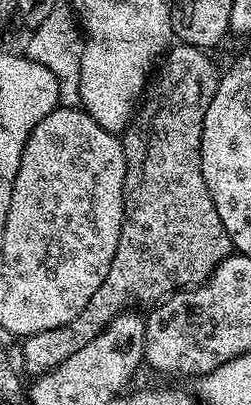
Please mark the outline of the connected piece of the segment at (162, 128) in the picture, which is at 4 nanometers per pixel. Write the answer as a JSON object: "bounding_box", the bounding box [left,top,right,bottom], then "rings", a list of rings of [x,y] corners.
{"bounding_box":[22,44,234,376],"rings":[[[183,44],[173,45],[163,55],[154,77],[146,87],[146,93],[143,95],[132,121],[128,123],[128,129],[122,134],[124,155],[126,156],[126,180],[124,181],[124,223],[122,224],[122,236],[118,236],[120,258],[110,260],[110,272],[106,272],[106,280],[102,280],[102,288],[98,288],[98,292],[94,292],[94,296],[90,296],[90,304],[86,304],[86,308],[82,308],[82,312],[78,312],[78,316],[74,316],[74,320],[70,320],[70,324],[62,324],[58,328],[46,328],[42,332],[29,334],[23,339],[24,366],[22,362],[22,370],[25,375],[39,376],[58,368],[58,364],[62,364],[62,360],[74,356],[74,352],[79,352],[85,344],[90,344],[90,340],[94,340],[94,336],[101,334],[106,328],[106,324],[110,324],[110,320],[114,320],[118,315],[131,311],[133,308],[140,308],[136,306],[151,308],[163,302],[167,295],[174,294],[178,290],[191,290],[193,286],[201,286],[212,275],[214,268],[218,268],[218,264],[222,264],[222,260],[226,260],[228,255],[233,253],[234,247],[230,236],[226,232],[226,228],[222,228],[222,220],[218,218],[218,212],[214,210],[214,200],[206,188],[206,180],[202,180],[202,164],[200,163],[202,124],[206,120],[206,108],[210,108],[210,100],[214,100],[214,92],[218,92],[221,75],[221,71],[216,70],[215,64],[212,63],[212,56],[209,51],[200,50],[197,46]]]}

